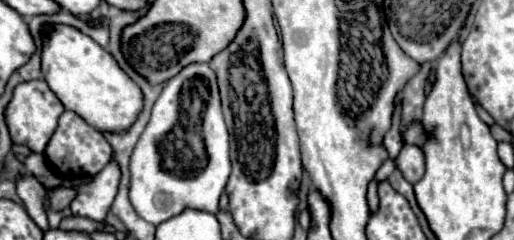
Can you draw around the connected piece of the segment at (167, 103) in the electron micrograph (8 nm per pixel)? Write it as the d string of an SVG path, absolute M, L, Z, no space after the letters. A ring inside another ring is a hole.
M190 64L180 74L176 74L172 80L166 82L162 94L158 96L150 122L146 130L142 132L132 158L130 158L130 202L138 216L142 216L150 224L160 224L176 214L180 214L186 208L204 210L216 214L218 198L224 192L224 186L230 176L230 144L228 144L228 130L224 124L222 108L220 108L220 94L216 86L216 74L208 64ZM184 84L198 84L202 86L202 100L206 104L206 112L202 116L202 140L206 148L206 166L202 170L194 170L190 166L180 164L178 172L164 168L162 148L160 142L166 140L166 136L172 132L172 128L178 124L178 112L180 112L180 92Z

